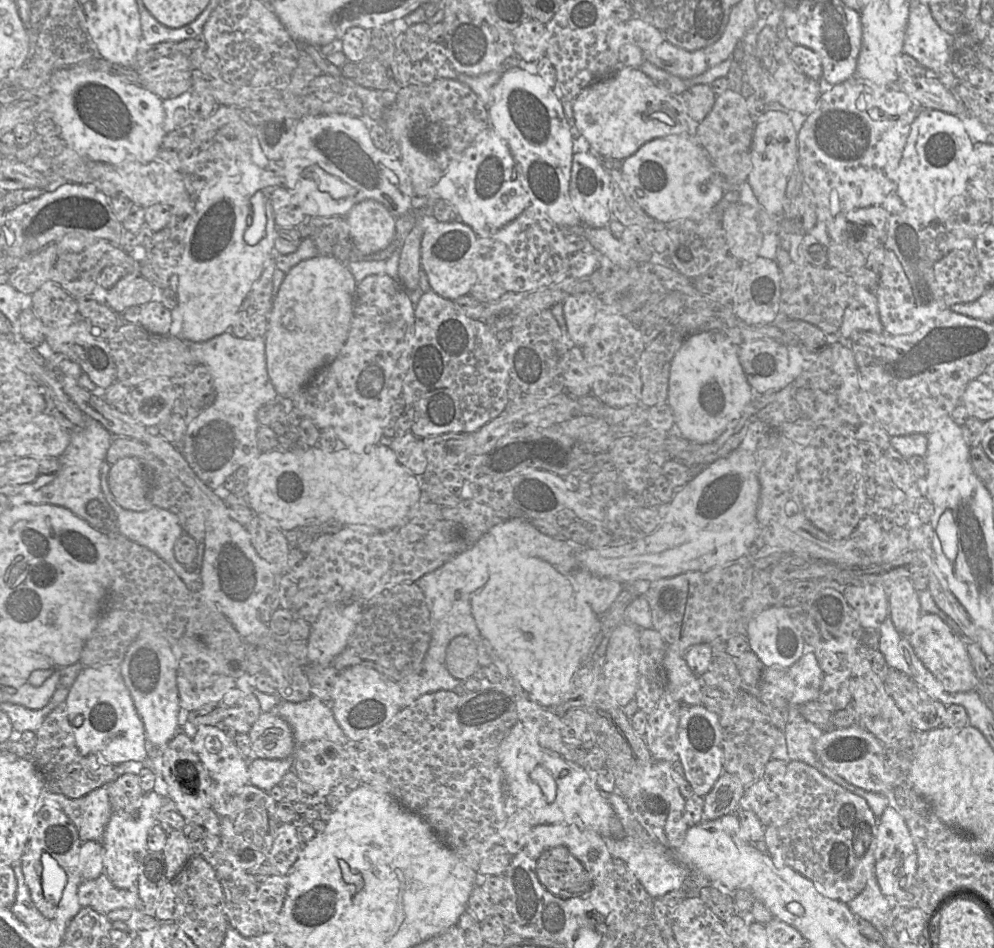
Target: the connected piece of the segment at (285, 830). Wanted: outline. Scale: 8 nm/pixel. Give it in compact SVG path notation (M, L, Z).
M292 823L281 824L266 861L272 869L272 874L288 875L303 846L304 843L294 825Z

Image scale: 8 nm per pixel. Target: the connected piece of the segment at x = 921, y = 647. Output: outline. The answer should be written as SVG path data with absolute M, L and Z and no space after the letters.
M922 613L919 617L913 632L908 636L908 640L914 653L922 664L939 680L942 685L951 692L975 691L978 678L975 674L971 659L968 655L964 637L954 632L940 617L935 614Z

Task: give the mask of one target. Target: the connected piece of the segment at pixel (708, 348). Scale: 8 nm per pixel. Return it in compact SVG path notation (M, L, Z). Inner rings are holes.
M718 330L687 337L671 361L667 395L679 435L694 443L711 443L740 417L751 400L752 388L739 362L738 346Z

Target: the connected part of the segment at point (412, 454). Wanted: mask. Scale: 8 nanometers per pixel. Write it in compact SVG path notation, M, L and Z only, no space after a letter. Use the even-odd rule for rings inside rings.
M410 431L394 439L383 435L379 444L389 446L399 464L415 476L422 476L431 469L423 450L423 440Z

